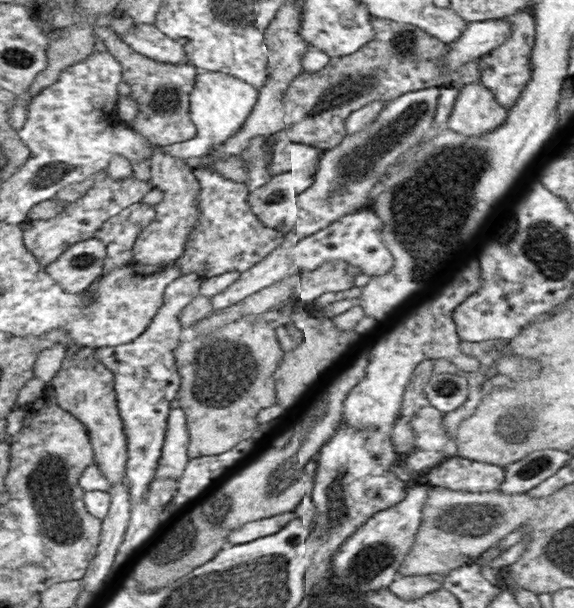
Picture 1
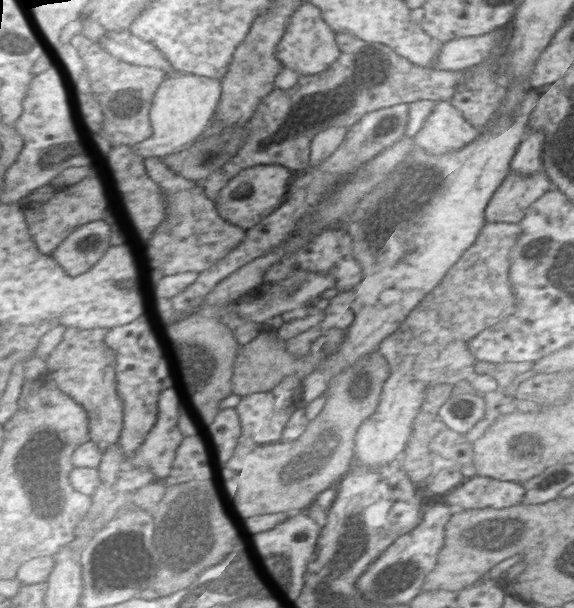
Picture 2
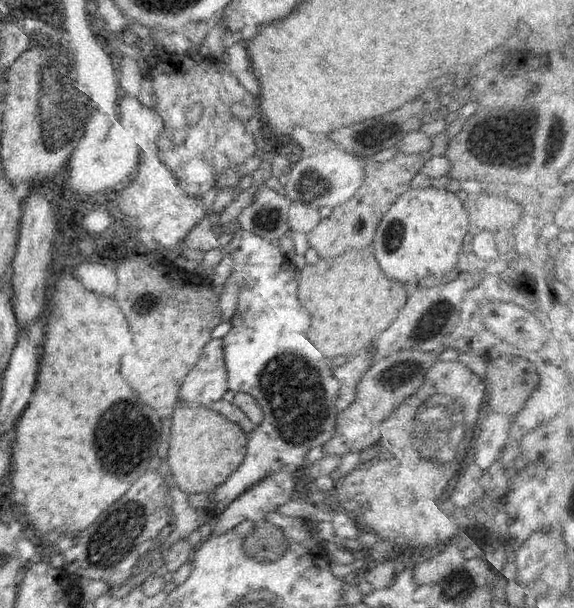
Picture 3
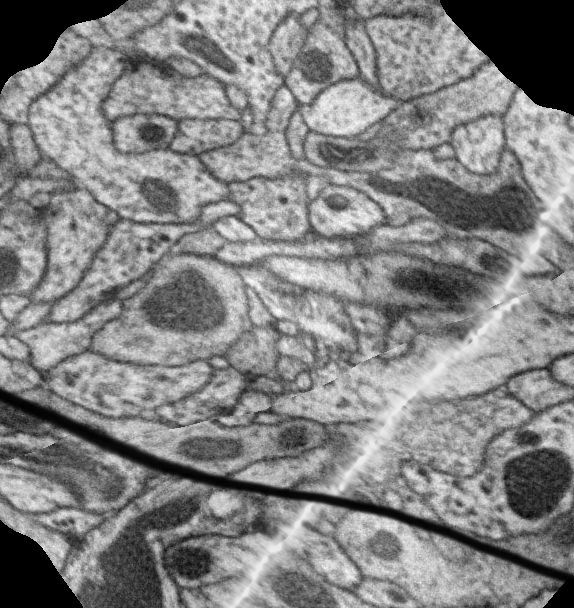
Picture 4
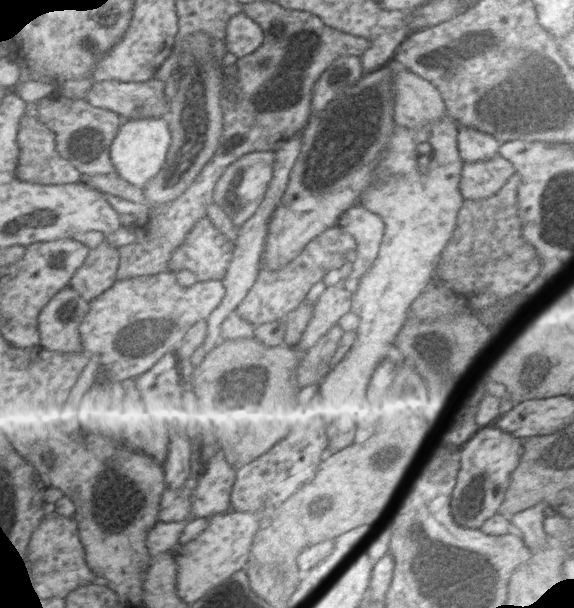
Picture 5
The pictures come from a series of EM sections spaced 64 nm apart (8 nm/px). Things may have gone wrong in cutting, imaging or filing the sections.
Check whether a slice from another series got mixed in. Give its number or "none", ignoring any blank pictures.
3

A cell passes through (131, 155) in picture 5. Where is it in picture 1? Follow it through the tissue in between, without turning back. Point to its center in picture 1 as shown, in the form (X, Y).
(222, 106)

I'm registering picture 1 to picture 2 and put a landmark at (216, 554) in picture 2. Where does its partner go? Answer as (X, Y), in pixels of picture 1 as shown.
(199, 551)

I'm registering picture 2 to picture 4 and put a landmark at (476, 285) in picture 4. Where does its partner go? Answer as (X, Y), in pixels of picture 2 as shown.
(389, 152)

